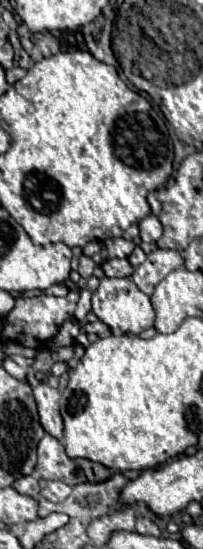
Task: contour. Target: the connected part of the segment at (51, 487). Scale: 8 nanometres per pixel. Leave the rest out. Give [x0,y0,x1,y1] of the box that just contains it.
[40,480,72,502]

